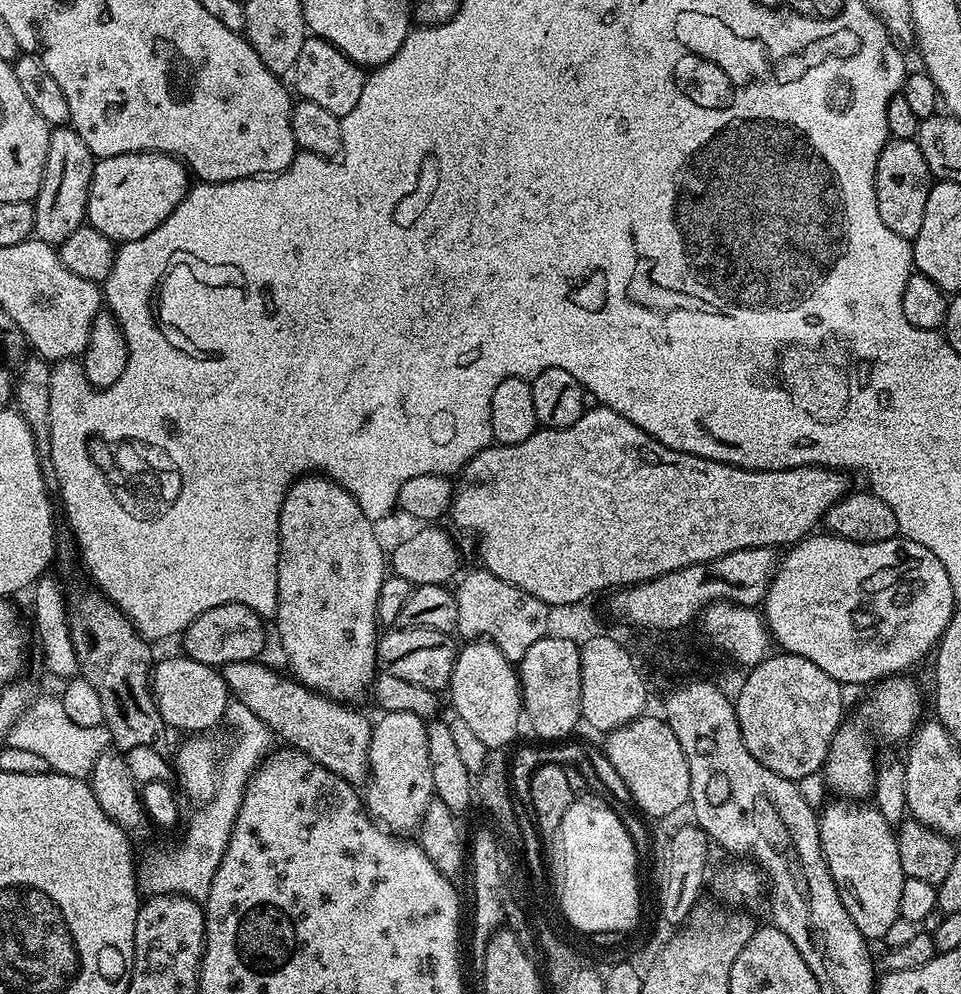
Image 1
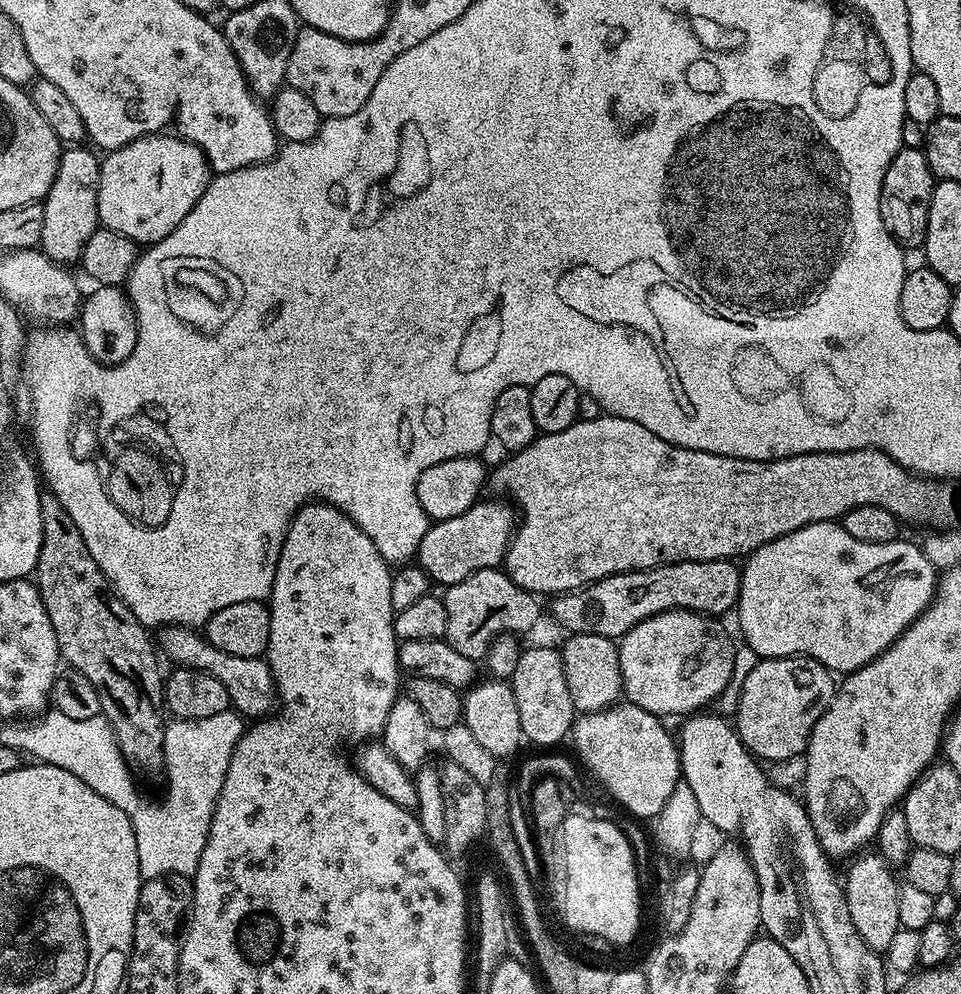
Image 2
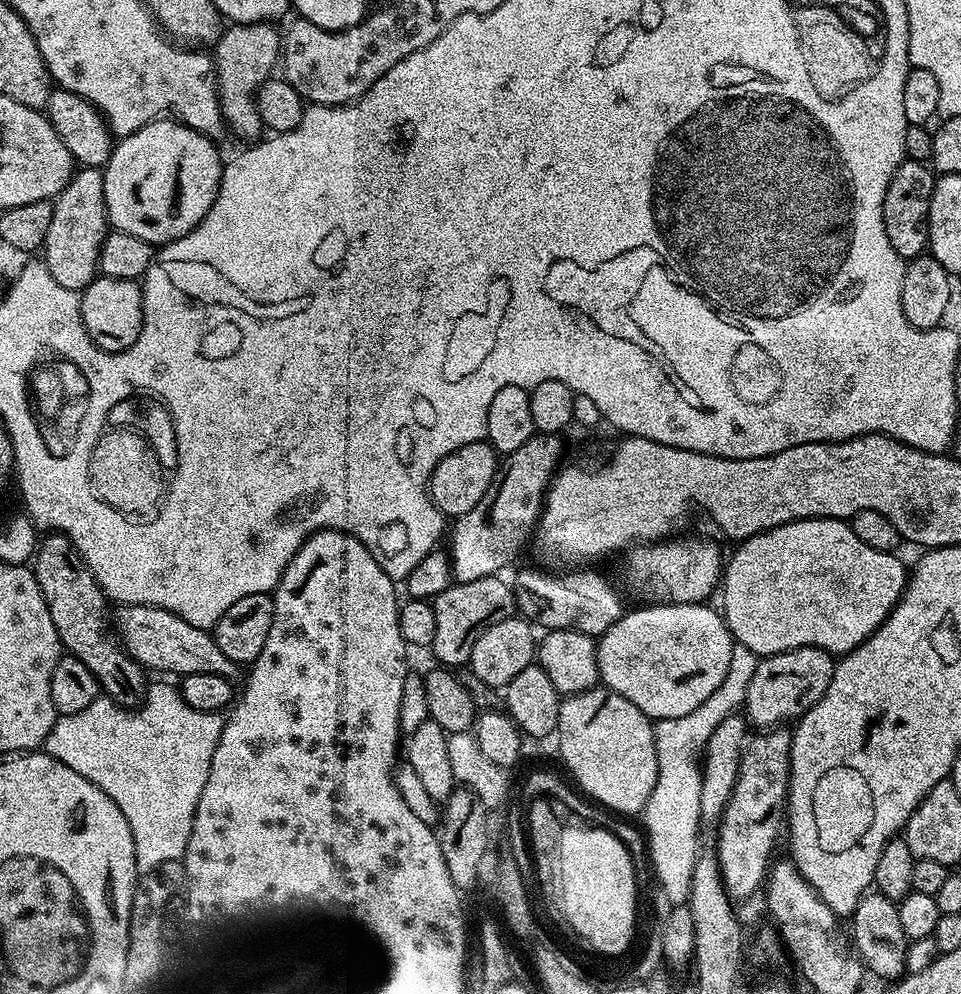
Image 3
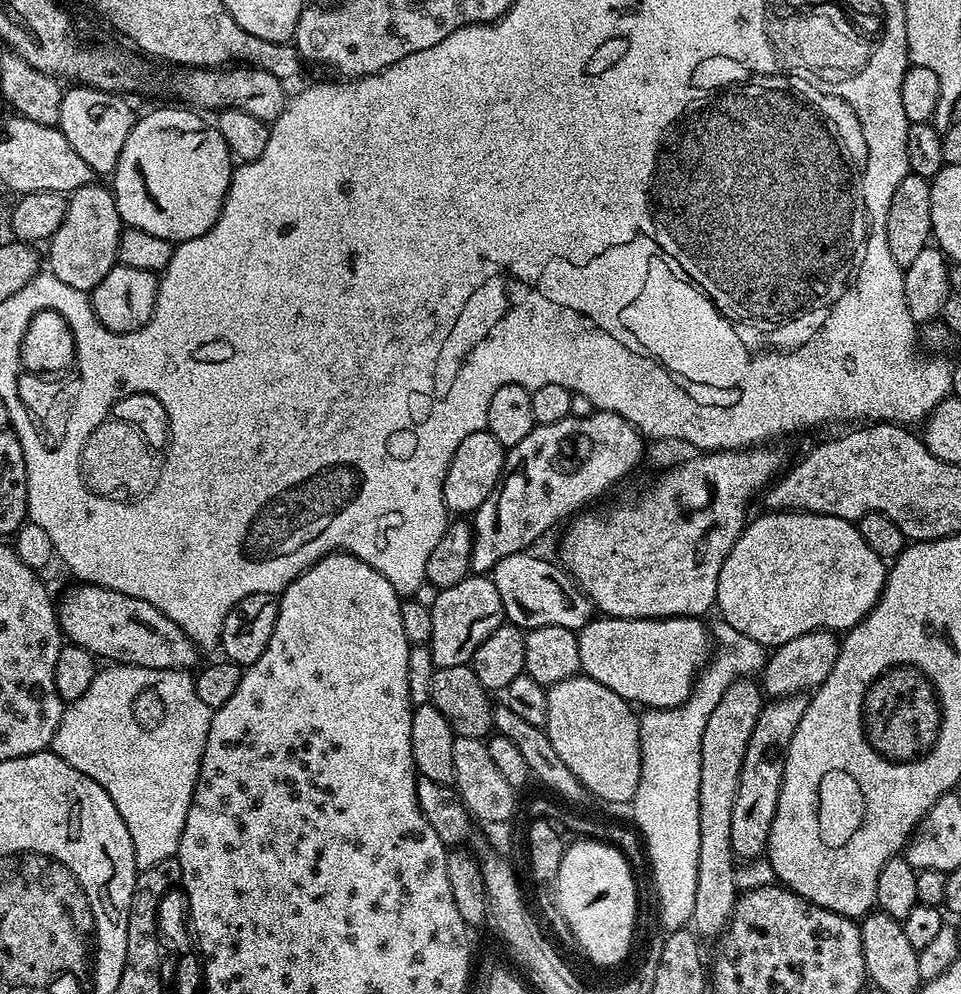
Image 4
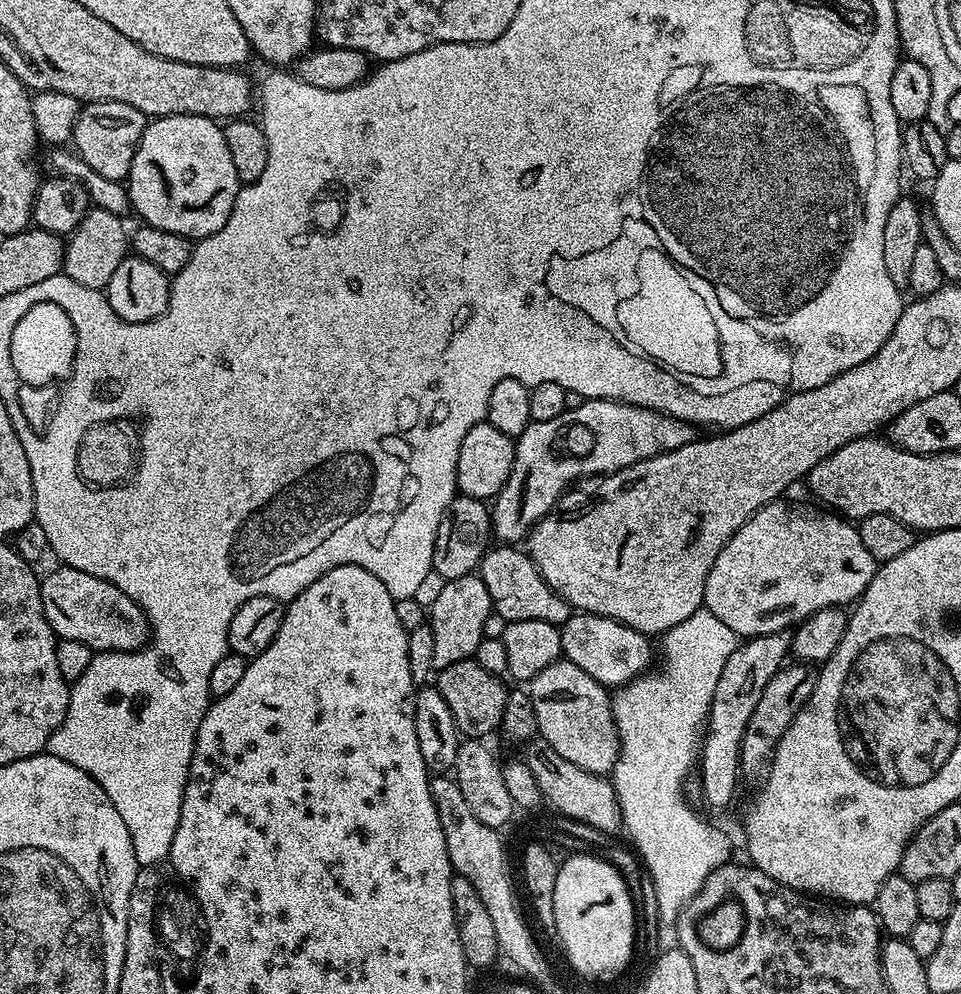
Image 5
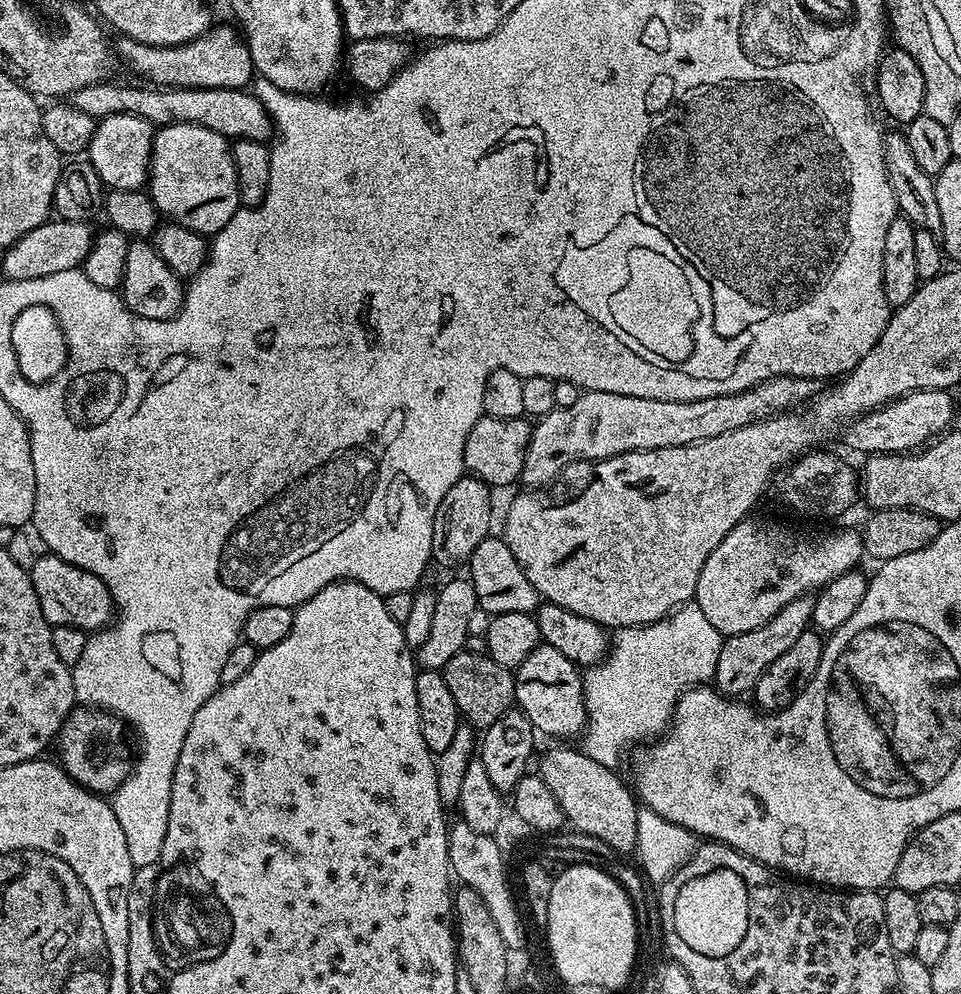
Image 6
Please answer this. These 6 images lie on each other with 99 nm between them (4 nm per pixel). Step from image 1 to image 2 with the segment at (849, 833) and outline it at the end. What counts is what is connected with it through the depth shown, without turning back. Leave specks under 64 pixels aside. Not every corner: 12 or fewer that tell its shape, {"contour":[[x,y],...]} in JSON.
{"contour":[[879,854],[843,881],[858,934],[887,953],[901,930],[900,884]]}

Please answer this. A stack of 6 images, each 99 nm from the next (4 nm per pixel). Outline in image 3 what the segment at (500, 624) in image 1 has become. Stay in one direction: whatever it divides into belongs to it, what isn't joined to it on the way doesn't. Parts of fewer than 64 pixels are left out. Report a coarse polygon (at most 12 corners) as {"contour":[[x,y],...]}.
{"contour":[[499,575],[453,583],[434,603],[444,666],[467,665],[474,642],[517,611]]}

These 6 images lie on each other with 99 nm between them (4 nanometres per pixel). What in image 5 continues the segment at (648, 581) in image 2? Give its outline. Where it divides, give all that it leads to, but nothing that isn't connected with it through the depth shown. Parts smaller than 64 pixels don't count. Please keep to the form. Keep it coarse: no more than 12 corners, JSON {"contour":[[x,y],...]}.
{"contour":[[492,546],[478,575],[504,622],[560,626],[568,601],[516,546]]}

